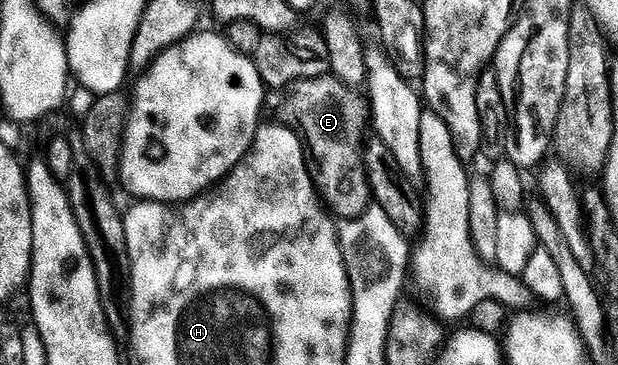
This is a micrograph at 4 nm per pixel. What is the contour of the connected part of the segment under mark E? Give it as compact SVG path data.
M334 75L317 78L305 78L294 81L286 90L287 98L283 101L285 124L295 130L307 154L311 179L315 189L319 192L319 200L336 218L350 219L360 217L372 204L373 196L370 179L363 160L364 146L359 139L359 127L369 121L369 105L356 90L350 89L345 83L338 81Z

